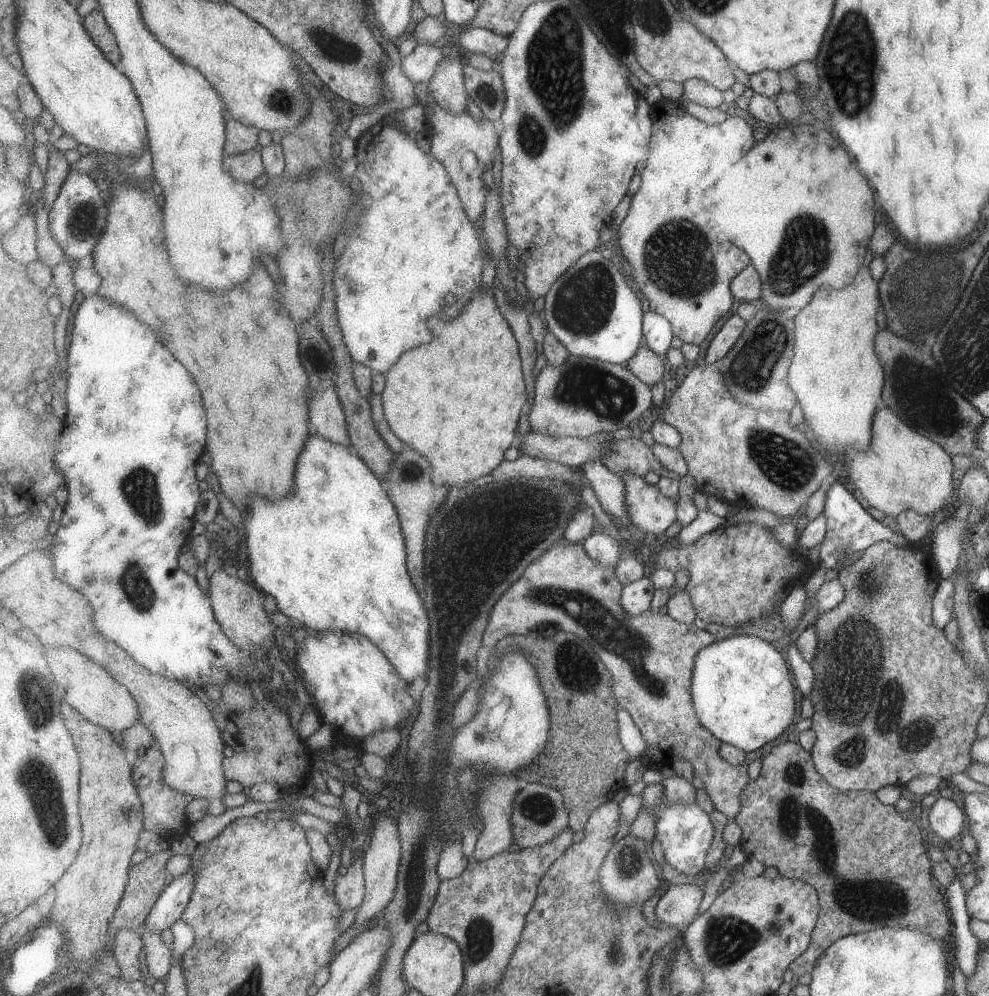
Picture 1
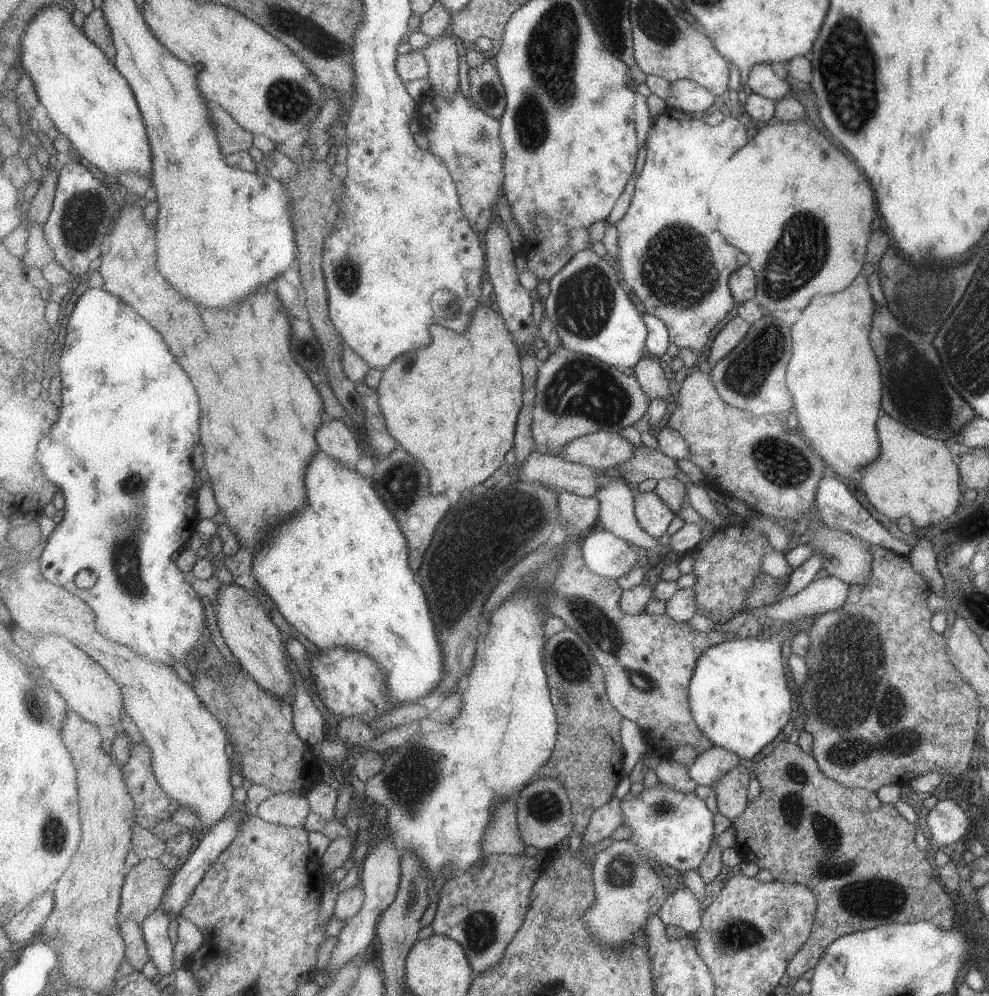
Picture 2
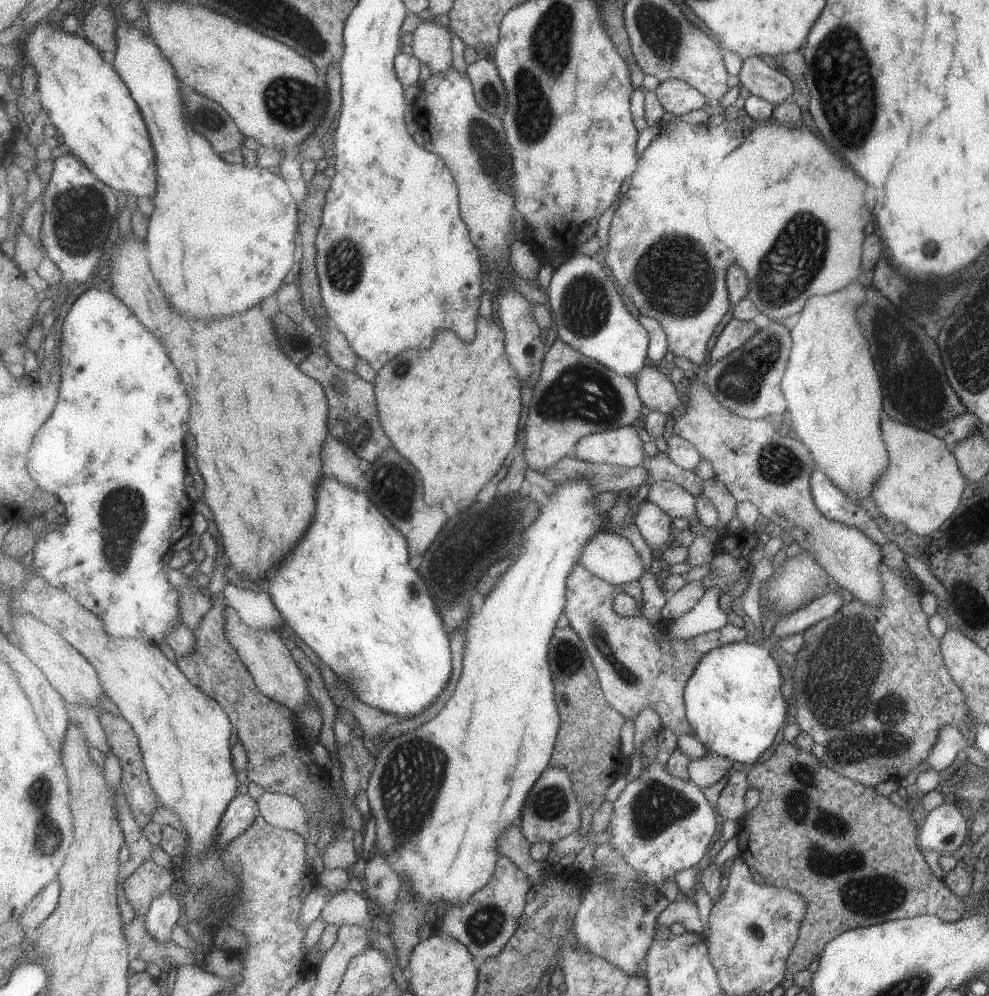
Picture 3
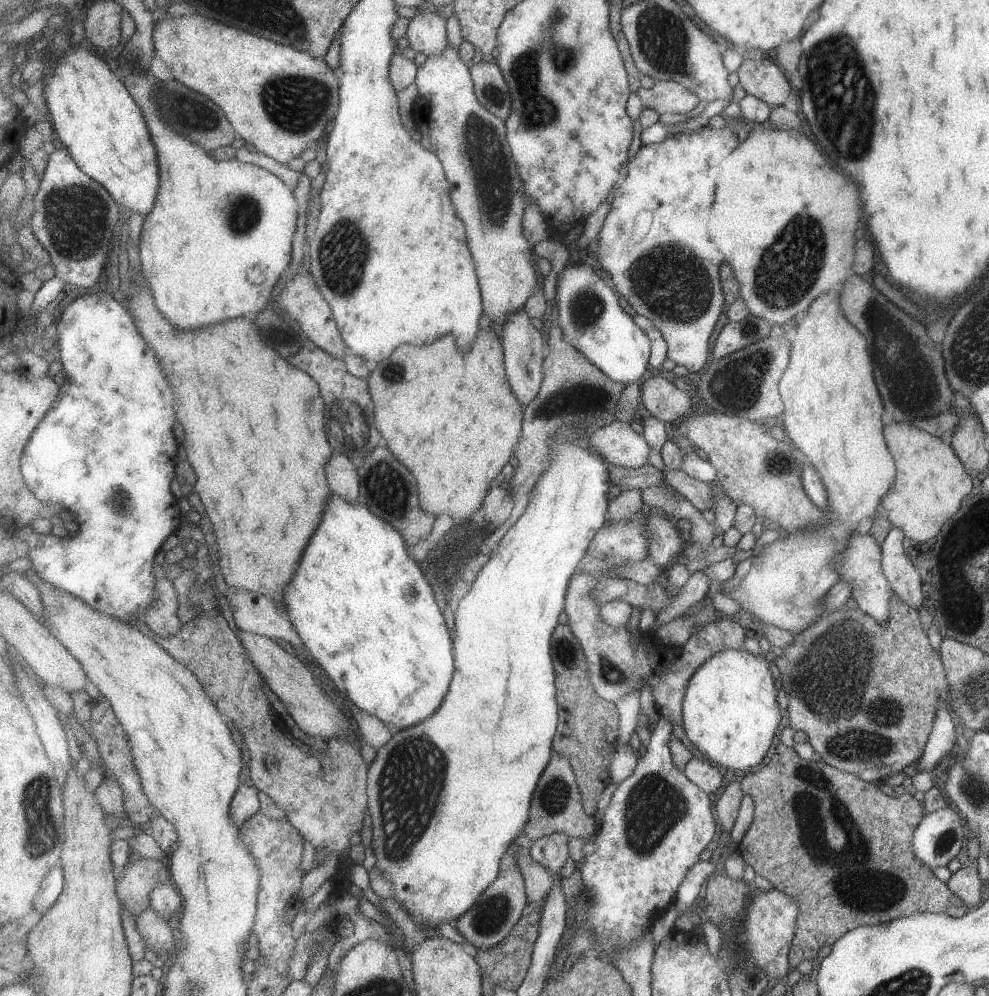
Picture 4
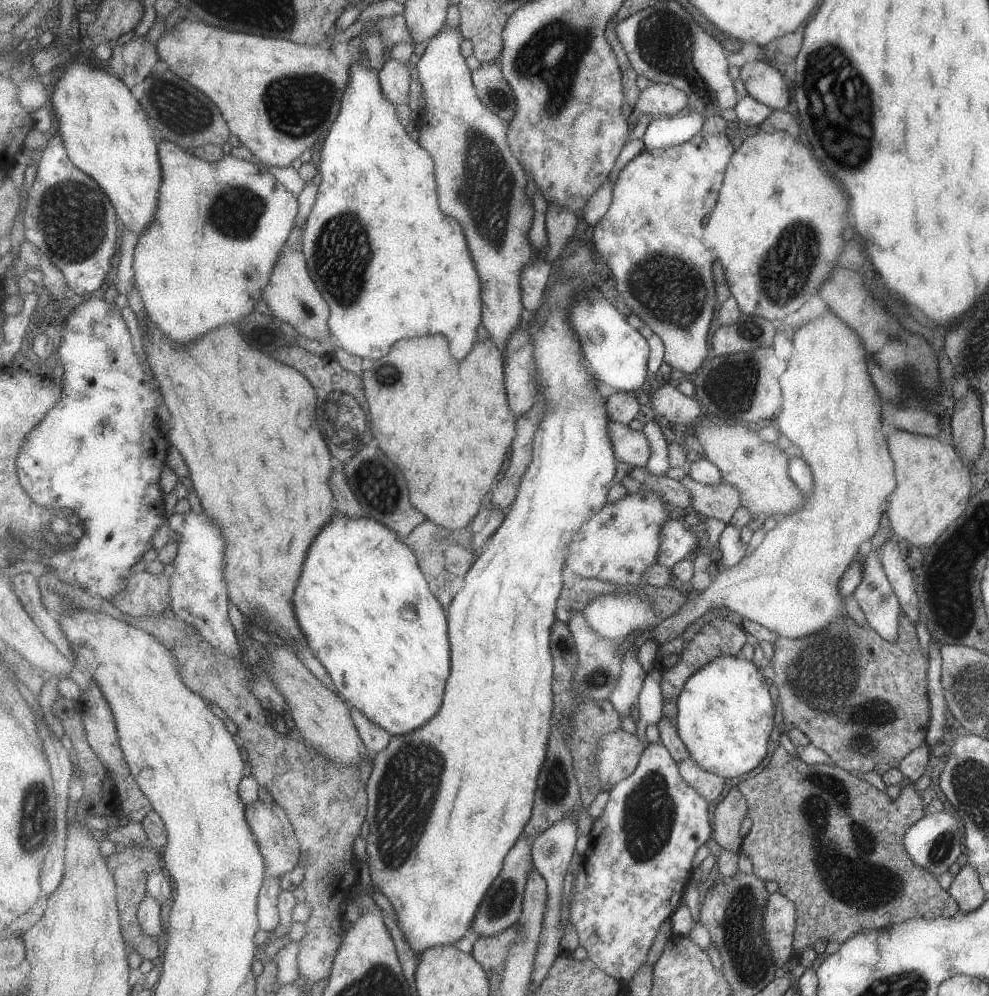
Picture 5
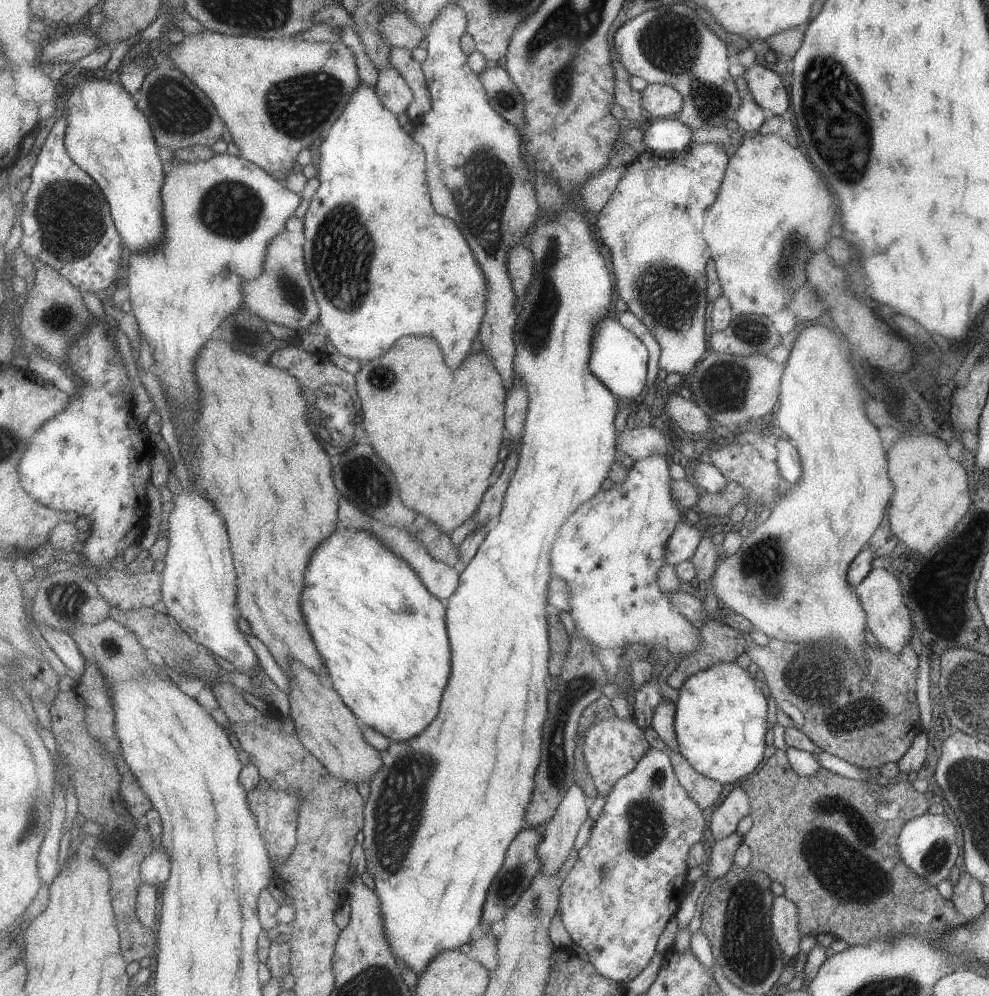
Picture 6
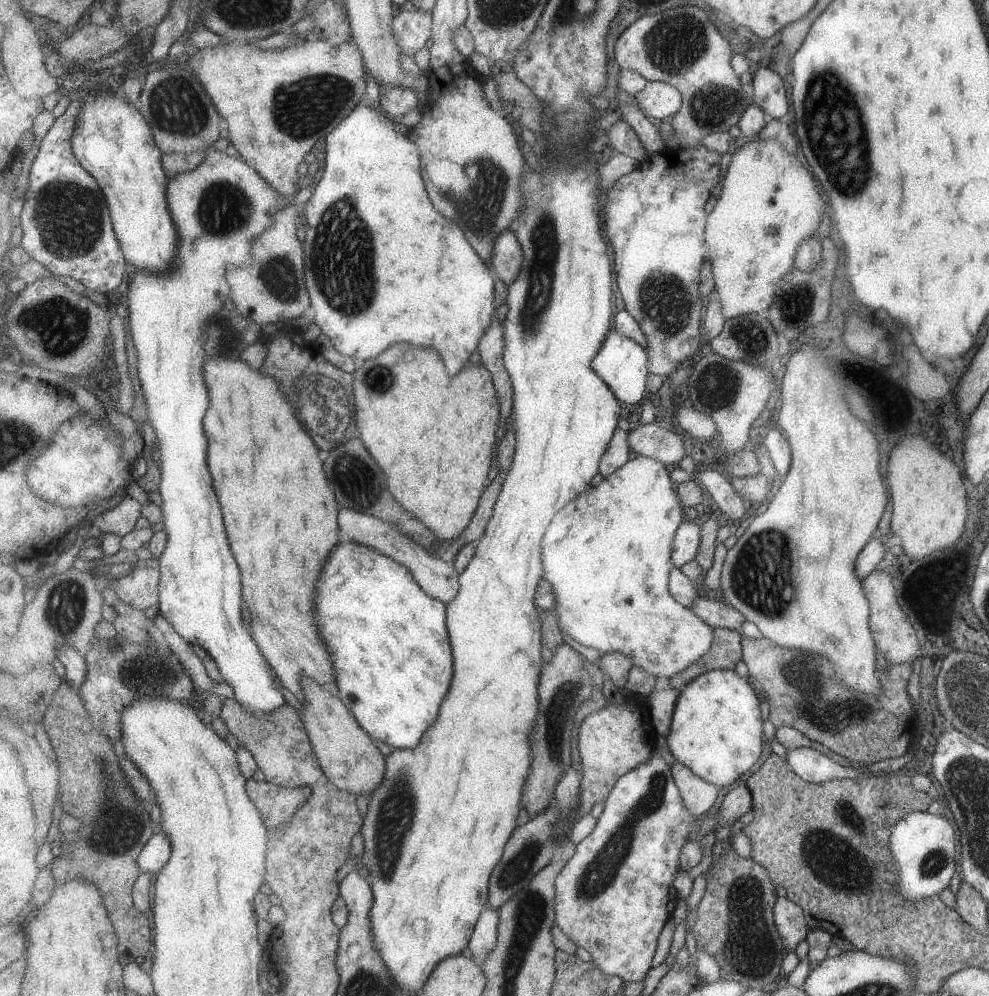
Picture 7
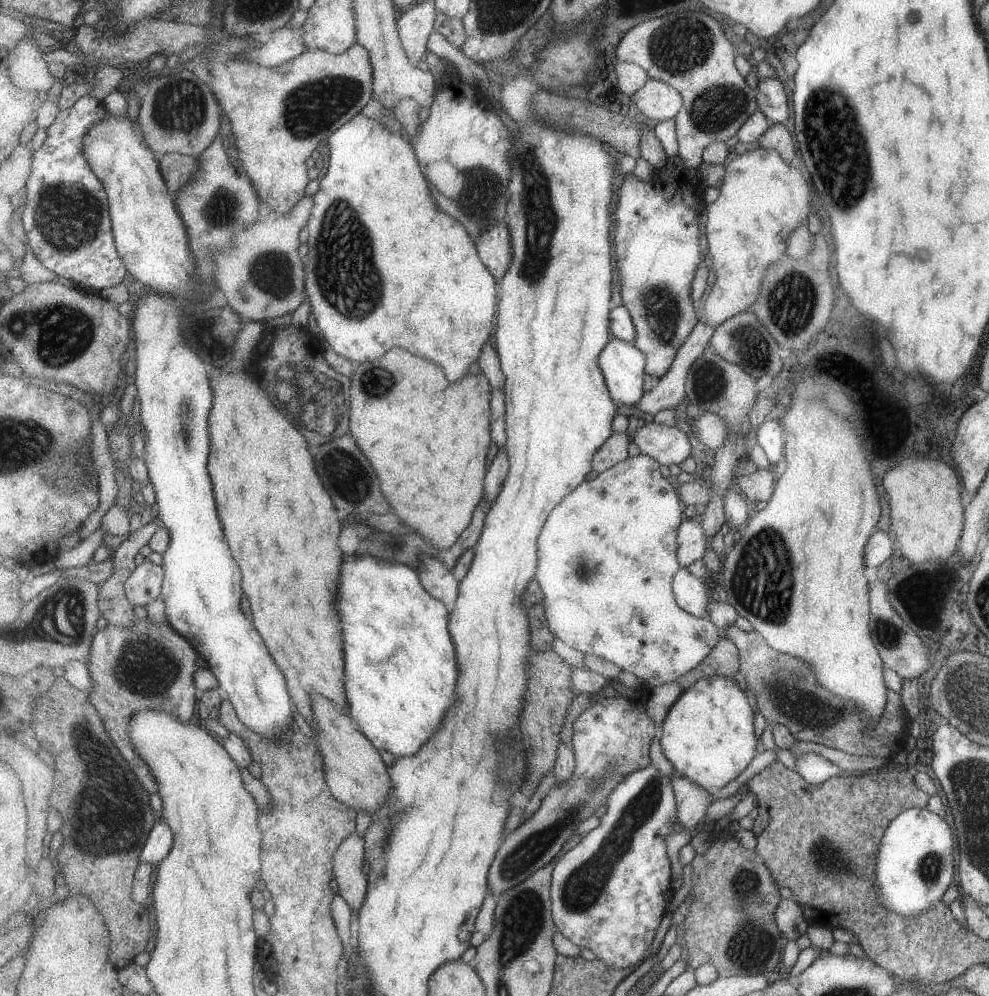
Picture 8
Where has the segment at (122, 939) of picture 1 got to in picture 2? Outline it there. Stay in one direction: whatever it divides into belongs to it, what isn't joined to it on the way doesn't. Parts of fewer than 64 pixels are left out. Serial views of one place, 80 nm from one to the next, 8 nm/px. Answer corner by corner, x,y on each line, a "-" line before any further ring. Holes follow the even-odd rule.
127,920
120,923
120,930
127,946
126,962
133,964
135,971
141,972
143,966
152,960
142,924

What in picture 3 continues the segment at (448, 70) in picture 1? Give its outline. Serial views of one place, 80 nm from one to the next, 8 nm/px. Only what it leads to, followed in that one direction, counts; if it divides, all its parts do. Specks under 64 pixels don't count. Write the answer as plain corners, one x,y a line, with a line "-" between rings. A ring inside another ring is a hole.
421,22
412,33
414,56
422,61
432,72
447,72
453,64
453,44
451,34
445,26
437,22

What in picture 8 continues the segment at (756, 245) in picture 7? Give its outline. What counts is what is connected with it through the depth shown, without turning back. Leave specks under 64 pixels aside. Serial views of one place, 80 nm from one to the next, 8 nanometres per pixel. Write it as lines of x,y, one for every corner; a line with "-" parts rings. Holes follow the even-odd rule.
764,147
755,148
754,150
738,149
732,156
732,158
725,165
726,177
722,181
720,187
720,195
718,199
707,205
704,211
704,216
707,218
706,221
706,238
708,241
708,250
710,257
712,258
711,268
714,270
716,275
716,284
711,289
707,300
705,300
704,312
700,314
699,320
705,319
706,323
717,328
722,323
725,323
729,318
738,316
740,313
745,313
747,308
753,307
753,304
757,303
759,296
761,296
761,288
764,285
765,274
767,274
769,266
776,264
777,260
781,259
784,255
785,248
787,247
787,239
791,235
795,228
807,218
807,212
809,212
809,186
801,174
801,170
797,166
791,166
791,164
785,164
781,154
774,149
767,149

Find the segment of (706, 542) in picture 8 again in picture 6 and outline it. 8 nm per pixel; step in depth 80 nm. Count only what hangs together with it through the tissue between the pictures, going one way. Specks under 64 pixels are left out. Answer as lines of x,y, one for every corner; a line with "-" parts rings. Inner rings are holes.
682,520
670,539
668,555
665,556
668,565
675,567
692,559
700,548
701,540
702,533
687,520

